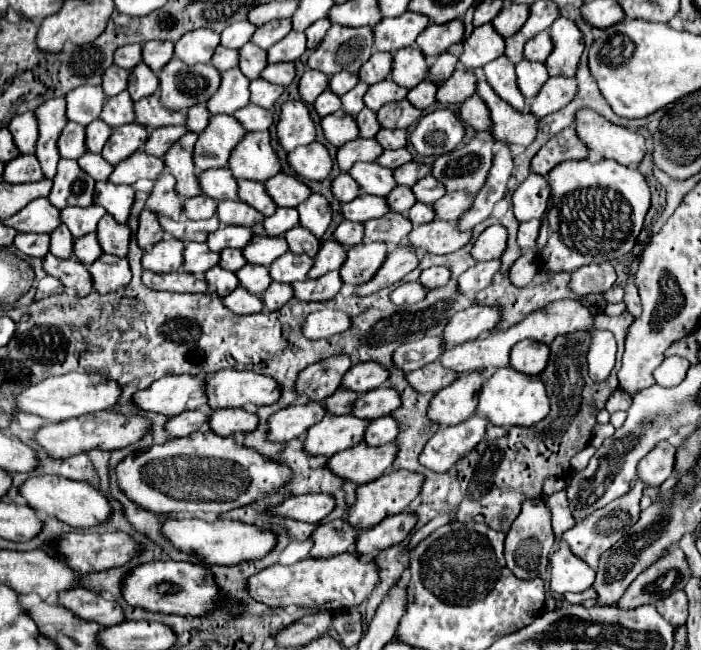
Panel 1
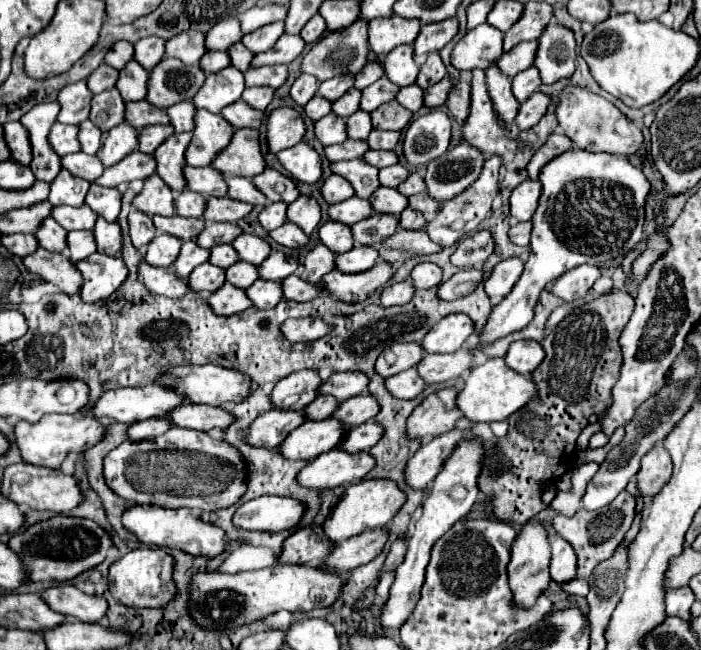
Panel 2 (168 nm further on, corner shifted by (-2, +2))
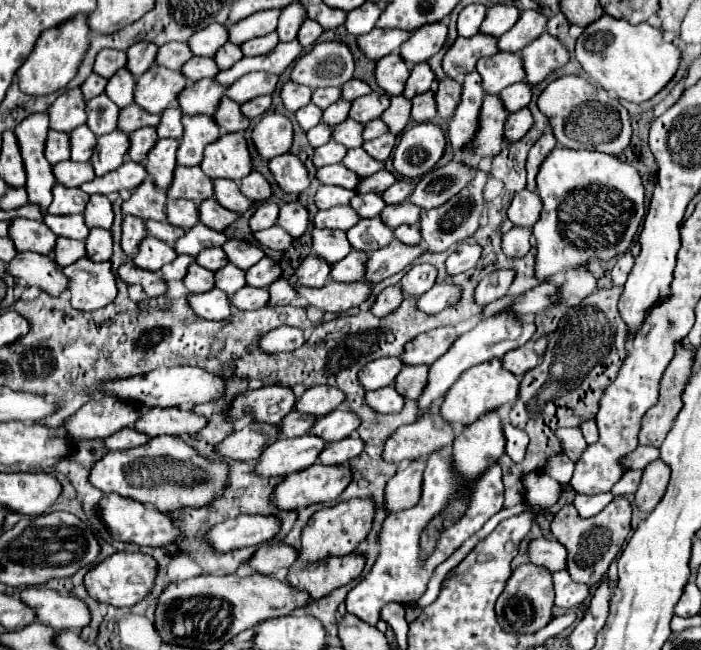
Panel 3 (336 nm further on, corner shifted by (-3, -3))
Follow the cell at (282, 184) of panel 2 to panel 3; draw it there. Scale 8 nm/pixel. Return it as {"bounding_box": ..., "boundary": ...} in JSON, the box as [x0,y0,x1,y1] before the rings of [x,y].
{"bounding_box":[240,171,272,201],"boundary":[[[252,171],[248,177],[244,177],[240,181],[240,191],[252,199],[252,201],[266,201],[270,195],[272,195],[272,189],[270,189],[270,183],[262,177],[262,173],[258,171]]]}

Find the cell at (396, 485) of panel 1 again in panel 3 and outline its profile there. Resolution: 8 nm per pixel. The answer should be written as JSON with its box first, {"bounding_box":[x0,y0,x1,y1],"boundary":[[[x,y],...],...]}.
{"bounding_box":[298,499,374,561],"boundary":[[[350,499],[338,503],[334,507],[324,507],[316,511],[310,521],[304,525],[298,559],[300,561],[320,561],[326,557],[342,557],[354,553],[366,535],[370,533],[370,525],[374,519],[374,501],[372,499]]]}

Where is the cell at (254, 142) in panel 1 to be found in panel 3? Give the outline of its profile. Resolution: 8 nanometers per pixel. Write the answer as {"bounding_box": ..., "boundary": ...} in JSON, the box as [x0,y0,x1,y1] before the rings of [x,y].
{"bounding_box":[200,133,252,181],"boundary":[[[228,133],[218,137],[204,149],[204,159],[200,165],[210,179],[234,179],[240,181],[252,171],[252,161],[244,133]]]}

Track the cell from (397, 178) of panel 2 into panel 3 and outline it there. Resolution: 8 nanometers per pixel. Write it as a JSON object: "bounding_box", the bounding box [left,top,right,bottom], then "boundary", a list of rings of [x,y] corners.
{"bounding_box":[354,169,396,193],"boundary":[[[382,169],[382,171],[378,171],[378,173],[374,173],[374,175],[370,175],[370,177],[362,177],[360,181],[358,181],[358,189],[354,189],[356,193],[382,193],[382,191],[386,191],[392,183],[396,181],[396,177],[390,173],[390,171],[386,171],[386,169]]]}

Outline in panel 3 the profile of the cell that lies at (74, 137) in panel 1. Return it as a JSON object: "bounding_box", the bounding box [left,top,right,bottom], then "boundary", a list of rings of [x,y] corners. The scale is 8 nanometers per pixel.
{"bounding_box":[44,131,70,165],"boundary":[[[48,131],[46,145],[44,145],[44,155],[50,161],[50,165],[56,165],[60,161],[70,159],[70,141],[68,133],[58,133],[58,131]]]}

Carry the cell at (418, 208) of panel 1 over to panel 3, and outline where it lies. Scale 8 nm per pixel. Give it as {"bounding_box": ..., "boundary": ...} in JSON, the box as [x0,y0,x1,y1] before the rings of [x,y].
{"bounding_box":[394,225,420,245],"boundary":[[[402,225],[402,227],[394,229],[394,237],[396,237],[400,243],[406,243],[406,245],[418,245],[418,243],[420,243],[418,225]]]}

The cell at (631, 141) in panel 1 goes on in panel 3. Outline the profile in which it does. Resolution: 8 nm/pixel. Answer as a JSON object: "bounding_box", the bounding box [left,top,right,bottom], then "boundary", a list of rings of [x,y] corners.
{"bounding_box":[538,75,632,155],"boundary":[[[562,75],[554,79],[540,95],[538,109],[548,117],[554,137],[560,147],[590,149],[608,155],[618,155],[630,145],[632,127],[630,115],[616,97],[608,91],[592,85],[582,75]]]}

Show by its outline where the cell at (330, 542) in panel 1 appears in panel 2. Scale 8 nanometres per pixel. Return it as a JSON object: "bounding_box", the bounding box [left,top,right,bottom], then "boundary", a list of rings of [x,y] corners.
{"bounding_box":[279,526,333,566],"boundary":[[[305,526],[293,532],[283,546],[279,562],[283,564],[309,564],[317,566],[333,550],[333,542],[323,534],[321,528]]]}

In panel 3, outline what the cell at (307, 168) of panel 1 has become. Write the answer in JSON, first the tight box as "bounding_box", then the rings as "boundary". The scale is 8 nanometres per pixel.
{"bounding_box":[268,153,310,193],"boundary":[[[284,153],[270,159],[268,169],[272,171],[276,185],[286,193],[302,193],[310,185],[304,163],[292,153]]]}

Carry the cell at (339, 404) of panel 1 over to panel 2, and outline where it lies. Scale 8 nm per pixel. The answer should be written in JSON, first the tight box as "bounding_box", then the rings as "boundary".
{"bounding_box":[305,394,339,420],"boundary":[[[321,394],[321,396],[317,396],[317,398],[313,400],[313,404],[309,404],[309,406],[305,408],[305,416],[311,418],[311,420],[325,420],[325,418],[333,416],[333,408],[337,408],[337,404],[339,404],[339,402],[333,400],[333,396]]]}

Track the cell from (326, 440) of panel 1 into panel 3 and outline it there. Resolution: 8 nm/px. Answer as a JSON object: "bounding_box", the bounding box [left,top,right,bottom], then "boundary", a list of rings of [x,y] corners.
{"bounding_box":[254,435,326,477],"boundary":[[[304,435],[296,439],[280,437],[276,443],[262,451],[260,461],[254,465],[254,475],[258,477],[284,477],[294,471],[308,469],[316,463],[320,451],[326,443],[320,437]]]}

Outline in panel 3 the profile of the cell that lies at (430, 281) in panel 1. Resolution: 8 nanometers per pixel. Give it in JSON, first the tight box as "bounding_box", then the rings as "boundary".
{"bounding_box":[400,263,436,297],"boundary":[[[430,263],[414,265],[408,273],[404,273],[404,277],[400,281],[402,289],[406,291],[406,295],[412,295],[412,297],[420,297],[434,283],[436,283],[436,267],[430,265]]]}

